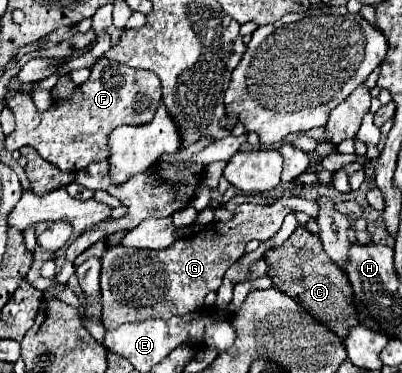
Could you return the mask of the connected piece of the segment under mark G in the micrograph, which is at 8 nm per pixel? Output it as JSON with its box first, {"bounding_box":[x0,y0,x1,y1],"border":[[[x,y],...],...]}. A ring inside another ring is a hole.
{"bounding_box":[101,198,317,330],"border":[[[281,198],[271,206],[241,204],[229,222],[211,222],[193,238],[177,240],[165,250],[139,250],[125,246],[107,248],[101,256],[103,326],[113,330],[125,322],[151,318],[169,320],[171,316],[183,316],[203,308],[205,296],[221,286],[227,268],[245,254],[245,244],[251,240],[263,242],[273,238],[279,232],[283,218],[291,212],[305,212],[315,218],[317,204],[305,198]]]}

